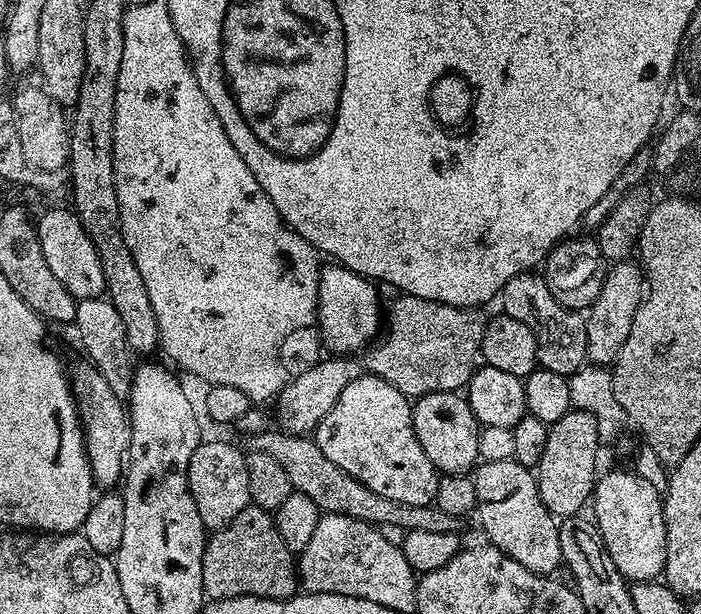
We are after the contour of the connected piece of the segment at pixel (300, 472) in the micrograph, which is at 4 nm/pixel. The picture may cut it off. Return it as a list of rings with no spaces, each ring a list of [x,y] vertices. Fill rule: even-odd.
[[[269,430],[251,437],[251,451],[270,454],[281,464],[282,470],[286,470],[286,478],[295,491],[306,494],[323,513],[342,514],[354,519],[366,521],[375,526],[395,524],[408,531],[425,530],[434,533],[456,532],[460,524],[459,519],[447,514],[435,504],[422,506],[410,506],[409,503],[395,502],[390,498],[383,498],[374,490],[370,490],[364,483],[342,470],[326,457],[315,439],[307,435],[296,436],[292,432],[283,430]]]

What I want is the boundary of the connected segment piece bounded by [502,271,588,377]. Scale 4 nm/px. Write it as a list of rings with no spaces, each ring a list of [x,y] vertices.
[[[531,271],[510,278],[502,293],[503,300],[503,315],[518,318],[518,322],[526,322],[526,326],[536,331],[536,340],[540,343],[536,355],[539,367],[554,370],[554,374],[567,377],[584,367],[588,360],[585,317],[579,311],[557,302],[554,294],[550,294],[548,283],[545,282],[543,275]]]

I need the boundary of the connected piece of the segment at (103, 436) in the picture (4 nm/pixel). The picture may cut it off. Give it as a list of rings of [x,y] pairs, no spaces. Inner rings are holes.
[[[93,366],[80,368],[70,376],[72,395],[76,397],[76,411],[84,429],[84,445],[90,462],[92,479],[101,489],[112,490],[121,483],[126,472],[128,447],[132,426],[128,422],[125,401],[114,394],[99,369]],[[117,483],[117,484],[116,484]]]

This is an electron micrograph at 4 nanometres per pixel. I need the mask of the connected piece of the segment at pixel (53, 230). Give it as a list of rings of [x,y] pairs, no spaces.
[[[71,207],[50,209],[38,220],[36,233],[42,246],[42,258],[46,258],[46,266],[50,266],[54,278],[58,278],[58,282],[62,282],[62,286],[66,286],[66,290],[70,290],[70,294],[76,297],[77,301],[105,295],[102,262],[98,258],[98,250],[94,242],[90,242],[90,234],[86,234],[82,222]]]

